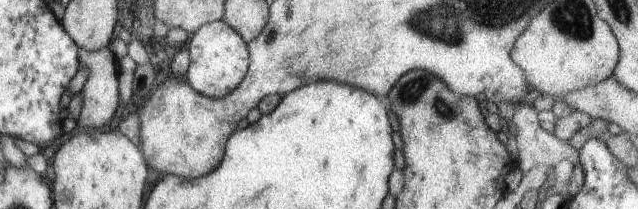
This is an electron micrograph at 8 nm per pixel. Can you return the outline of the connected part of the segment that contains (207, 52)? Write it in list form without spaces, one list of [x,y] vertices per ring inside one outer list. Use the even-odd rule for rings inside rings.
[[[223,19],[202,24],[190,35],[185,44],[189,55],[187,72],[188,85],[200,95],[220,99],[232,91],[244,78],[248,70],[246,42]]]

